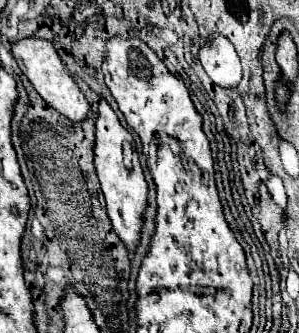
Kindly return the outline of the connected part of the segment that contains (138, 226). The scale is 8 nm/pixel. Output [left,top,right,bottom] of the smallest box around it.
[95,101,147,251]

